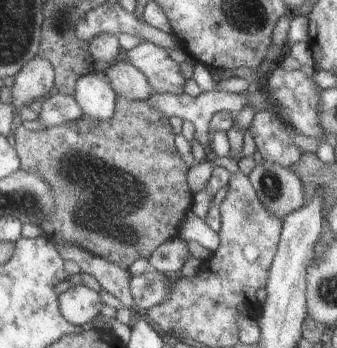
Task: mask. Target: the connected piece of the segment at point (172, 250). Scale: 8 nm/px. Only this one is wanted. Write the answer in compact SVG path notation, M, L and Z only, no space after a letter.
M179 236L171 242L165 242L155 250L153 256L149 256L149 266L155 272L161 272L165 276L179 276L181 268L189 260L189 248L187 242Z

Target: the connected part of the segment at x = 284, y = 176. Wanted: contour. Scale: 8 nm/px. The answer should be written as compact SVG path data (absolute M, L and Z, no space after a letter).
M263 162L249 172L249 180L265 210L279 220L297 212L307 200L299 176L289 168Z

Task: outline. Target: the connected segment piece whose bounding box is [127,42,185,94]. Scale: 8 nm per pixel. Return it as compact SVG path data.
M143 42L135 50L129 50L127 56L131 64L151 78L155 94L183 94L185 76L179 68L179 62L173 62L165 48L153 42Z

